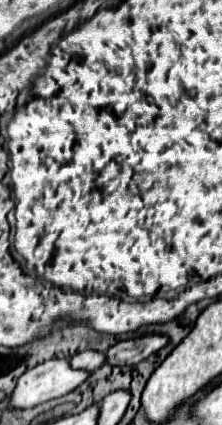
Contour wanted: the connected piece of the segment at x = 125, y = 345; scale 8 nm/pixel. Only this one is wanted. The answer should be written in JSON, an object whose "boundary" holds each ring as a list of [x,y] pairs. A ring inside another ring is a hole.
{"boundary":[[[157,332],[143,334],[139,338],[121,340],[107,350],[107,364],[113,364],[113,366],[137,364],[137,362],[149,358],[153,352],[161,350],[167,344],[167,340],[169,338],[165,334],[157,334]]]}

